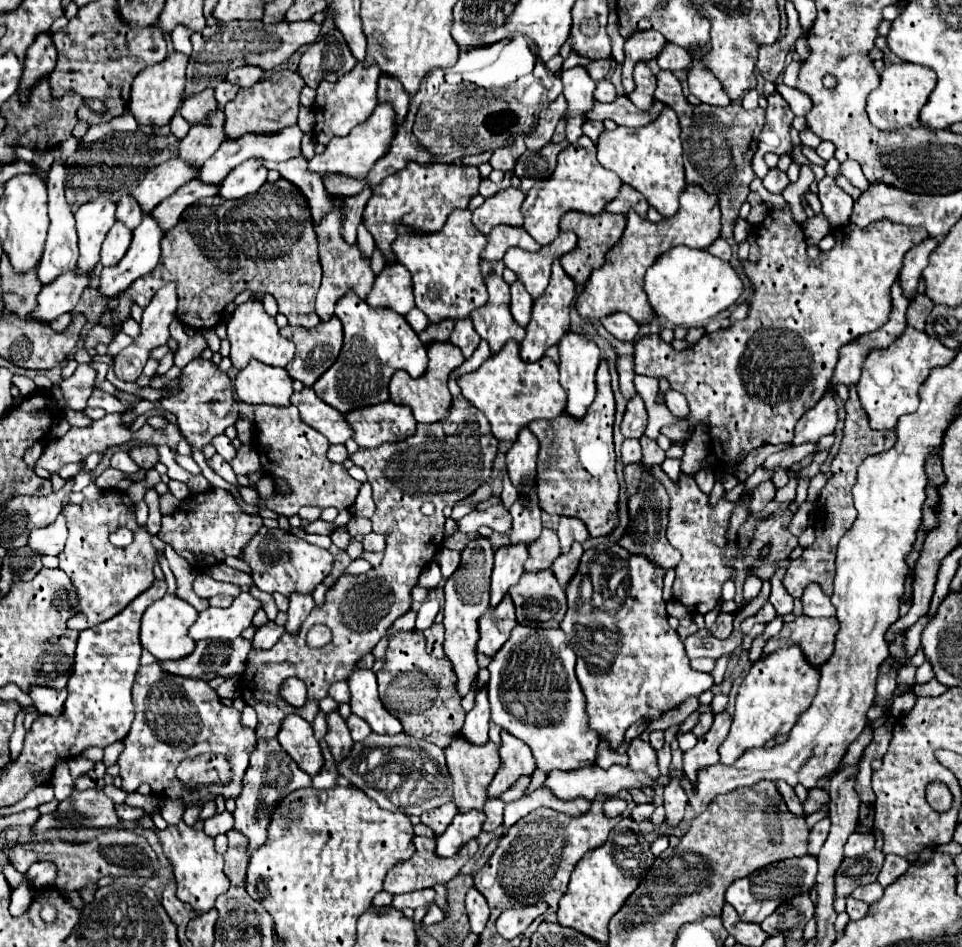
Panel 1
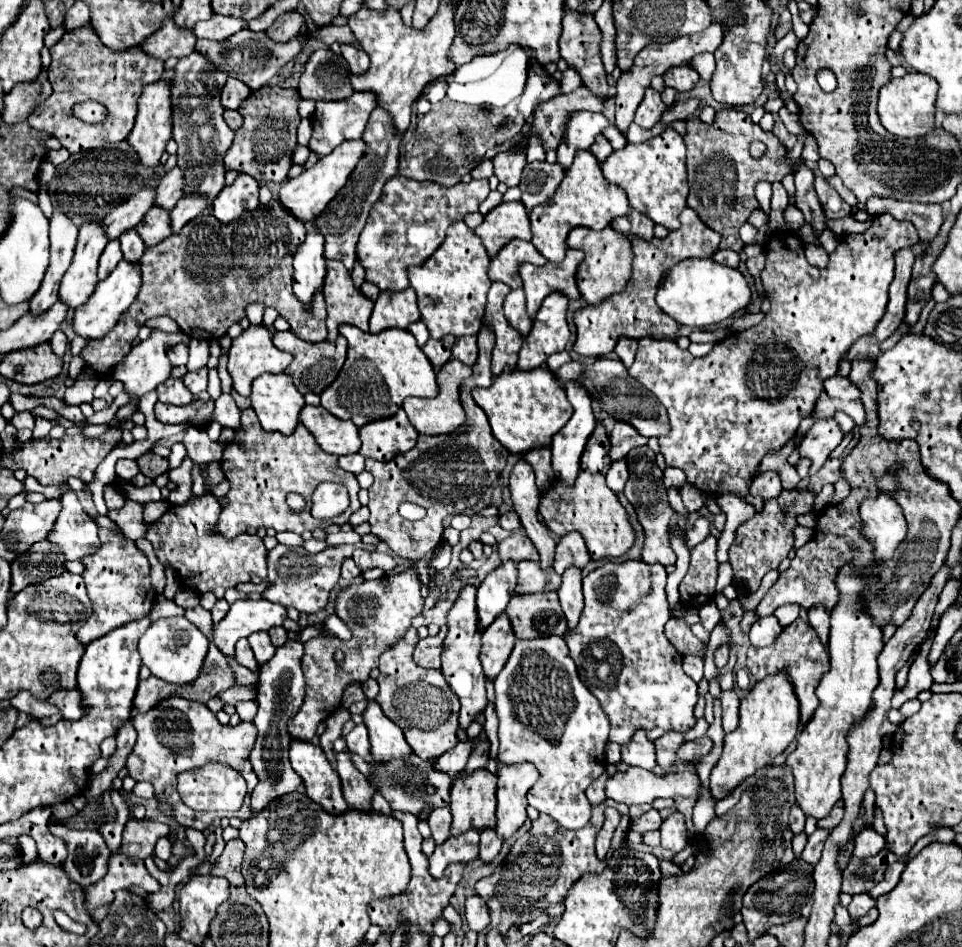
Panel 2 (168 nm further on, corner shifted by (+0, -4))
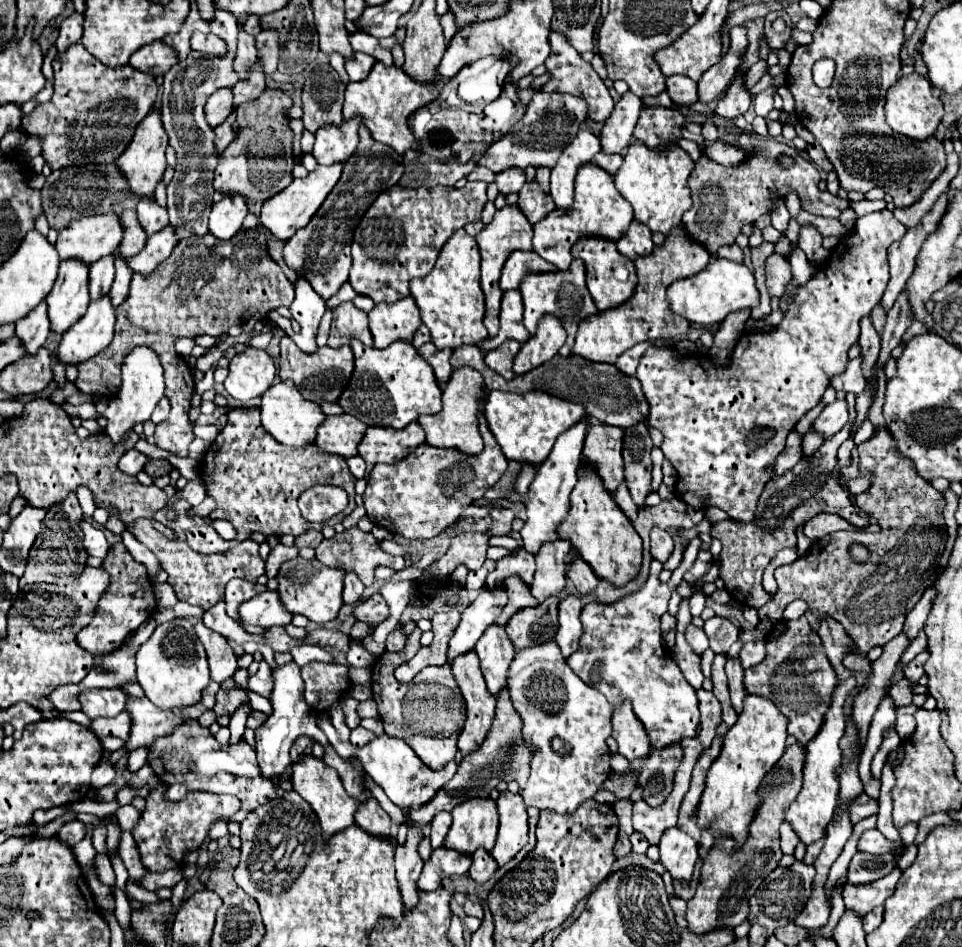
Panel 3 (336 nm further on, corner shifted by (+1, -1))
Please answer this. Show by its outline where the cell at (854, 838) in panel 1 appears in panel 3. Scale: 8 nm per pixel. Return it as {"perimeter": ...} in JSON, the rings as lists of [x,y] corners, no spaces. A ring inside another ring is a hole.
{"perimeter":[[[876,828],[874,830],[866,830],[860,840],[858,840],[858,850],[860,852],[868,852],[868,854],[886,854],[886,852],[896,852],[898,844],[884,838]]]}

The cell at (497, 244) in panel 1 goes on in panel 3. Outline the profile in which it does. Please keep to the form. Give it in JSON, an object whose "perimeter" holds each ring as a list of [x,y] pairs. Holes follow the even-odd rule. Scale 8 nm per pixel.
{"perimeter":[[[512,252],[510,258],[504,264],[500,288],[502,290],[518,290],[524,274],[530,272],[556,272],[556,266],[550,262],[544,262],[536,252]]]}

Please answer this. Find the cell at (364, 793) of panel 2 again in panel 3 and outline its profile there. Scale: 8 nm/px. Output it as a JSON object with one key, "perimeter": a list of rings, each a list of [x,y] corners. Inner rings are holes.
{"perimeter":[[[372,798],[368,806],[358,806],[356,812],[356,826],[360,826],[364,832],[380,838],[390,836],[390,816],[382,810],[382,806]]]}

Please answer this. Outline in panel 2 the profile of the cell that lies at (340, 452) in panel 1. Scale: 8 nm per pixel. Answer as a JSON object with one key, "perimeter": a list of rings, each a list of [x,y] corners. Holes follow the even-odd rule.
{"perimeter":[[[353,453],[353,455],[343,455],[339,457],[339,467],[349,471],[349,473],[361,473],[363,471],[363,457],[359,453]]]}

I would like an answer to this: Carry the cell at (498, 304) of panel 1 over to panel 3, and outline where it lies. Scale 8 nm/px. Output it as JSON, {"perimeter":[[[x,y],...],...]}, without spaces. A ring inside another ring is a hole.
{"perimeter":[[[504,342],[504,346],[488,352],[484,356],[484,362],[486,362],[488,368],[496,370],[502,378],[512,380],[514,378],[512,362],[514,362],[514,356],[518,354],[518,350],[520,350],[520,344],[518,342]]]}

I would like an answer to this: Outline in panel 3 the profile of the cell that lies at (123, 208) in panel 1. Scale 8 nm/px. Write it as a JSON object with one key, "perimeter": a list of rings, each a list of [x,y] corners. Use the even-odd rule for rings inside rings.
{"perimeter":[[[116,258],[116,278],[114,278],[112,288],[108,292],[114,308],[118,308],[126,300],[130,280],[132,280],[132,270],[128,270],[128,266],[126,266],[126,262],[122,258]]]}

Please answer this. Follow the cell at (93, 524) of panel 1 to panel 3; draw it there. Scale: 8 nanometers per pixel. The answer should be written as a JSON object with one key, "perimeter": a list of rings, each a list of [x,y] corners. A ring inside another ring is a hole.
{"perimeter":[[[116,544],[108,552],[108,558],[104,558],[104,570],[110,574],[110,588],[104,598],[100,598],[94,620],[78,634],[78,644],[92,656],[118,650],[126,642],[126,638],[156,610],[156,598],[146,568],[128,554],[124,544]]]}

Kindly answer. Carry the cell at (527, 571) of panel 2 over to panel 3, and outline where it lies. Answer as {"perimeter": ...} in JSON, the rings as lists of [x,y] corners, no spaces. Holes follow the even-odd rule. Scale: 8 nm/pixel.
{"perimeter":[[[506,578],[502,584],[504,584],[502,588],[504,588],[506,594],[508,594],[508,604],[504,606],[502,614],[496,618],[496,624],[498,624],[498,626],[506,626],[508,620],[510,620],[516,612],[538,604],[536,598],[532,598],[530,588],[526,588],[524,582],[520,582],[518,578]]]}

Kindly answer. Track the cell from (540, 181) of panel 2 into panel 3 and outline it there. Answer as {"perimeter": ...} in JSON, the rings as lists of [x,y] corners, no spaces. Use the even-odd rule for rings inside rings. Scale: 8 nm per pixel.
{"perimeter":[[[536,182],[532,184],[524,184],[520,190],[520,198],[518,198],[518,208],[522,210],[522,214],[528,218],[530,224],[540,222],[542,218],[546,218],[554,206],[552,206],[552,198],[548,198]]]}

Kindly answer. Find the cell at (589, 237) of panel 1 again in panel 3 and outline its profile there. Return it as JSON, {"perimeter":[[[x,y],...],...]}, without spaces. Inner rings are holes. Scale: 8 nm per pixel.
{"perimeter":[[[582,238],[574,248],[572,248],[572,256],[580,258],[586,266],[586,282],[588,282],[588,290],[594,298],[594,304],[598,306],[600,312],[616,308],[624,302],[628,302],[628,298],[632,298],[638,278],[636,278],[636,268],[634,262],[624,258],[618,250],[614,242],[604,242],[602,238]]]}

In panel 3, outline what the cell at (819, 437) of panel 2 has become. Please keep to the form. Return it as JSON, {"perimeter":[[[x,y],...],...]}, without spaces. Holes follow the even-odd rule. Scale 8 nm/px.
{"perimeter":[[[834,400],[832,404],[828,404],[822,414],[816,418],[814,426],[816,430],[824,436],[830,438],[832,434],[836,434],[836,430],[840,430],[844,424],[848,422],[848,406],[846,400]]]}

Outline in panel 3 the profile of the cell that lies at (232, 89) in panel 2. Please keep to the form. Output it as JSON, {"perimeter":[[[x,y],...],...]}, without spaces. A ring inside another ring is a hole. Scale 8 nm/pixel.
{"perimeter":[[[220,88],[216,94],[212,94],[204,106],[208,126],[216,128],[220,126],[230,114],[232,114],[232,92],[230,88]]]}

